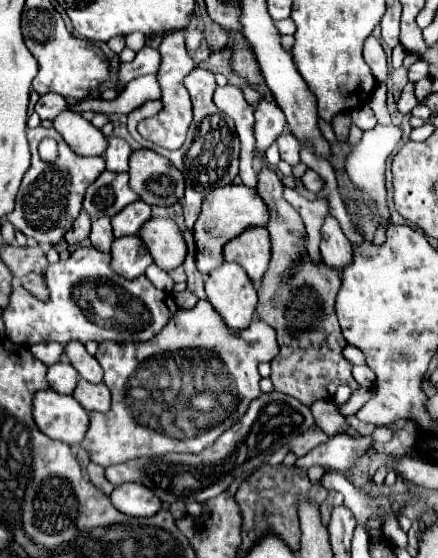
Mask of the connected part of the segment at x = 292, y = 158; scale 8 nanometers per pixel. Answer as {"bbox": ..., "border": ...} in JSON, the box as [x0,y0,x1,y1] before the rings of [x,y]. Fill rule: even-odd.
{"bbox":[277,132,301,166],"border":[[[283,132],[277,138],[277,144],[279,144],[281,160],[285,160],[289,166],[297,166],[299,164],[299,150],[301,150],[297,138],[291,132]]]}

